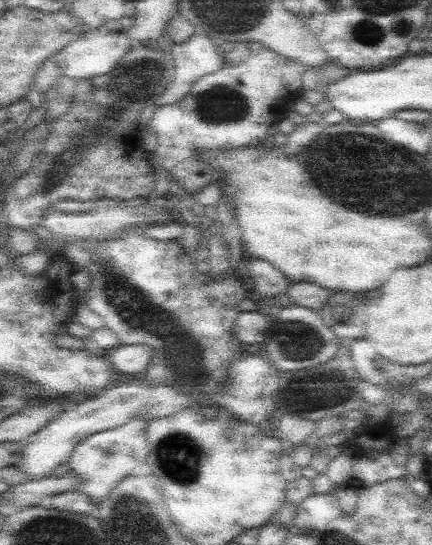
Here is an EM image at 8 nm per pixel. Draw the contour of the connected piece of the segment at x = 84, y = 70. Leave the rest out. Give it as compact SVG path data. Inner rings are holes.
M111 19L107 23L103 23L97 29L85 31L79 39L71 41L67 47L63 47L57 55L55 55L55 63L61 69L61 77L69 77L69 79L77 79L77 81L85 81L91 77L99 77L99 75L107 75L109 71L113 71L119 61L123 59L123 55L131 49L131 39L127 37L125 29L121 29L117 19Z

